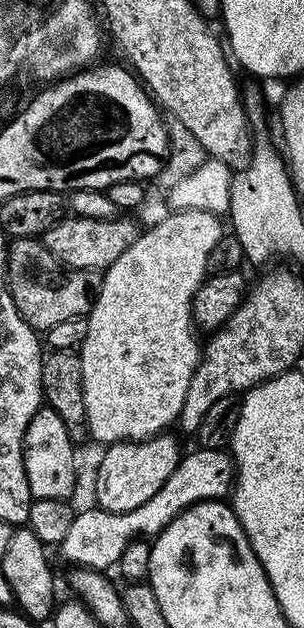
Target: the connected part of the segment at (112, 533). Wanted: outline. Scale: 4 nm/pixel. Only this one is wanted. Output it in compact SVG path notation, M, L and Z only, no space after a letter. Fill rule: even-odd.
M226 448L192 449L192 453L184 452L180 456L173 475L161 483L161 491L157 491L157 495L152 495L147 502L141 503L141 507L133 507L133 511L124 513L105 511L98 507L80 508L65 539L61 539L57 547L57 553L68 561L68 566L107 571L110 565L111 568L118 566L129 543L158 537L159 532L169 527L169 523L173 523L173 519L177 519L177 515L184 509L202 501L226 498L235 484L235 460L230 452Z

